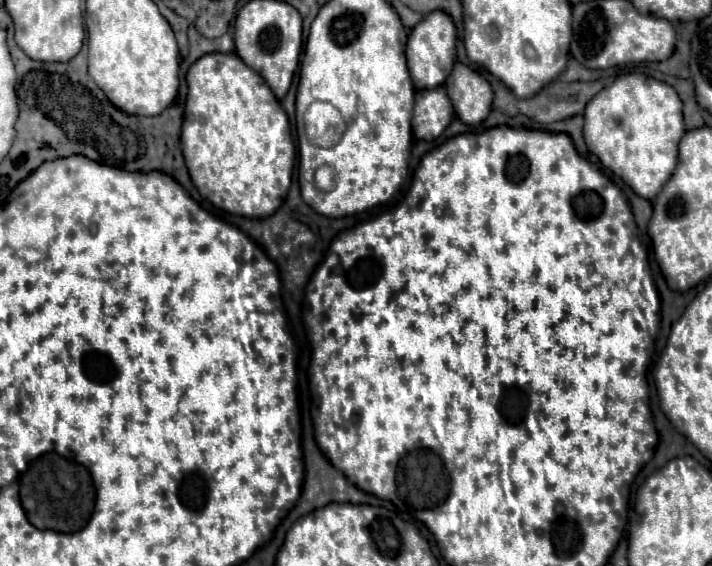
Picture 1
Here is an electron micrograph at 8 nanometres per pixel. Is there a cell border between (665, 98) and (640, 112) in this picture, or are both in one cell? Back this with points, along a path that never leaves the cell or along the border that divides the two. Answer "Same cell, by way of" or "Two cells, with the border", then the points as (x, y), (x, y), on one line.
Same cell, by way of (658, 112)

